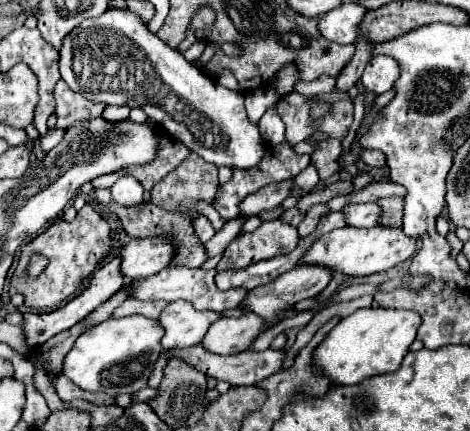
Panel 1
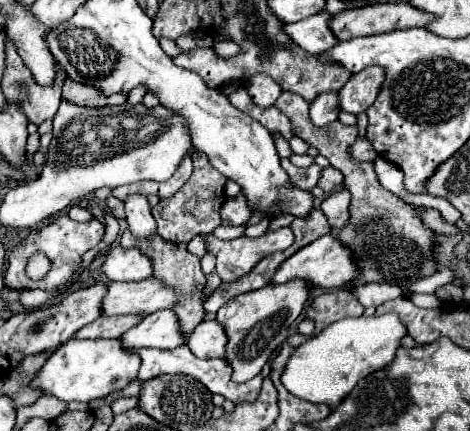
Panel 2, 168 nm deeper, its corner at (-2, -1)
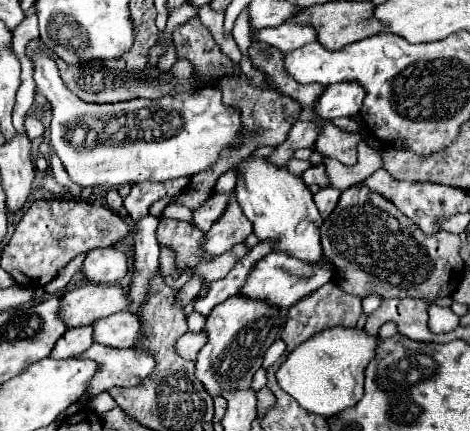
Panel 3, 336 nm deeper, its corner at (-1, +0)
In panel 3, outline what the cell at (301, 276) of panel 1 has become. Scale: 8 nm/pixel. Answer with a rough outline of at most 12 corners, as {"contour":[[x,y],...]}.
{"contour":[[234,296],[206,316],[196,378],[248,388],[284,312]]}

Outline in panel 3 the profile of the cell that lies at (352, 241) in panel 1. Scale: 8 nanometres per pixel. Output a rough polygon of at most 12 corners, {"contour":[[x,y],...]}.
{"contour":[[258,260],[244,298],[286,310],[332,280],[330,264]]}

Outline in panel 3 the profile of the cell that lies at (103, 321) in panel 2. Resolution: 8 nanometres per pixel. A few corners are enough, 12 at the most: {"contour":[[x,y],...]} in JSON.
{"contour":[[90,326],[66,330],[50,358],[76,356],[92,344]]}

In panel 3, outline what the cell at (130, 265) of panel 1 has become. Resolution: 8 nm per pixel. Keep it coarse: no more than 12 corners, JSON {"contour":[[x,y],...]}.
{"contour":[[118,248],[86,254],[80,268],[90,282],[114,284],[128,272]]}

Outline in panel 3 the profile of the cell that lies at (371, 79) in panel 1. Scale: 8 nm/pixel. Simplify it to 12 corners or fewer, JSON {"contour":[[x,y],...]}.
{"contour":[[358,82],[326,86],[314,104],[324,118],[356,116],[364,88]]}

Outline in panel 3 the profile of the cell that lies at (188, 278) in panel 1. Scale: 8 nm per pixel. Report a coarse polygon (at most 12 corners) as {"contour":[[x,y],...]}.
{"contour":[[86,284],[62,296],[62,322],[88,326],[128,310],[112,284]]}

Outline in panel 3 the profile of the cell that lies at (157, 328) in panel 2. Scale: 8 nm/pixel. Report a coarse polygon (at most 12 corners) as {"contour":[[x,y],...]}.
{"contour":[[130,312],[92,322],[94,342],[130,348],[142,336]]}

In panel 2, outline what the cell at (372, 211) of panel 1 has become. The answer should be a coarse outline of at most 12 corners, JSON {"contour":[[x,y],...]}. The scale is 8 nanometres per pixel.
{"contour":[[347,189],[325,197],[321,211],[333,229],[351,219]]}

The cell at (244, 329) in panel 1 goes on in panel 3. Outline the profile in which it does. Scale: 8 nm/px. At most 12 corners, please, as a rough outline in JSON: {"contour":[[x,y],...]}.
{"contour":[[202,332],[182,334],[174,350],[180,358],[194,360],[206,344]]}

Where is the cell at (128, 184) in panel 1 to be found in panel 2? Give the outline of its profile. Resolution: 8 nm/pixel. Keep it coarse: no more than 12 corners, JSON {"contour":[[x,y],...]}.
{"contour":[[147,197],[123,199],[129,229],[135,237],[151,237],[157,229]]}

